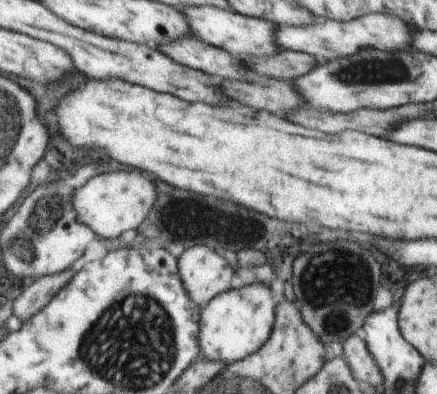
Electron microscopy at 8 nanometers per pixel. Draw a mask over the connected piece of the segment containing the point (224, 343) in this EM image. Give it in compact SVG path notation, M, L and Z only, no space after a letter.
M255 282L241 288L233 288L224 292L211 303L204 306L199 317L199 326L202 330L199 335L199 346L203 349L207 360L235 363L246 356L252 355L271 337L274 323L274 294L270 287Z

